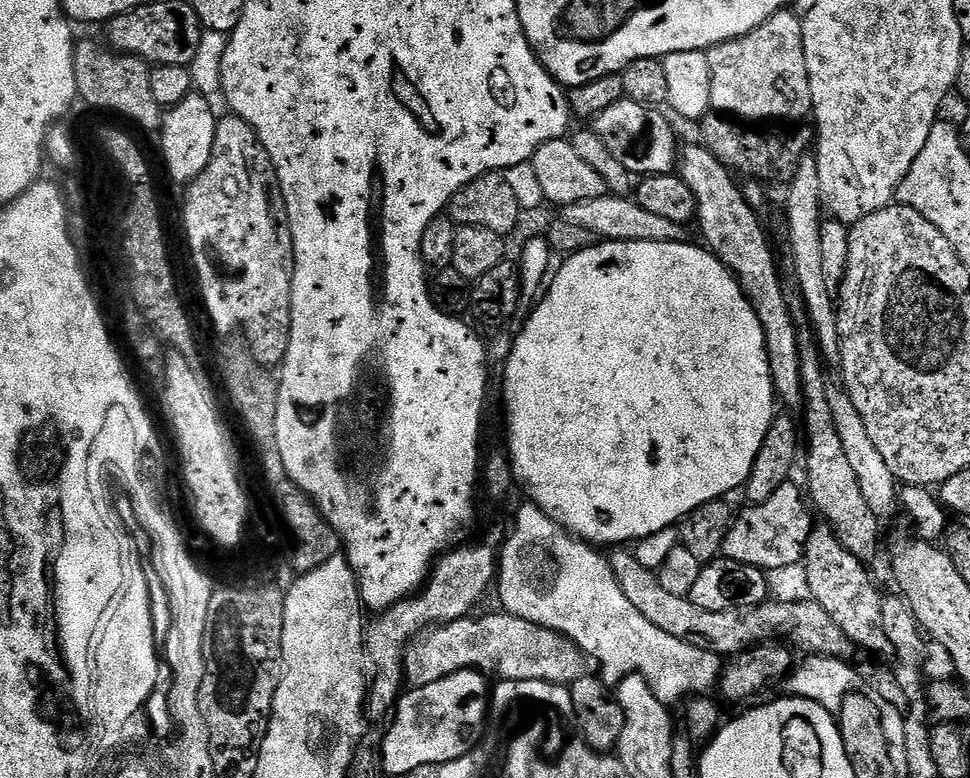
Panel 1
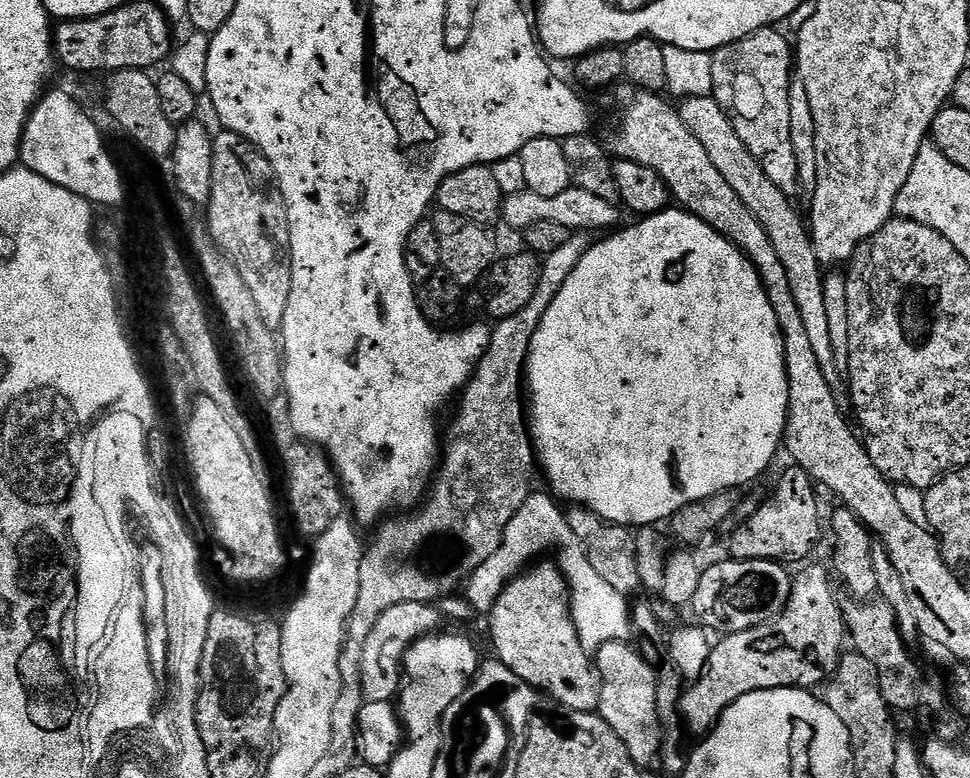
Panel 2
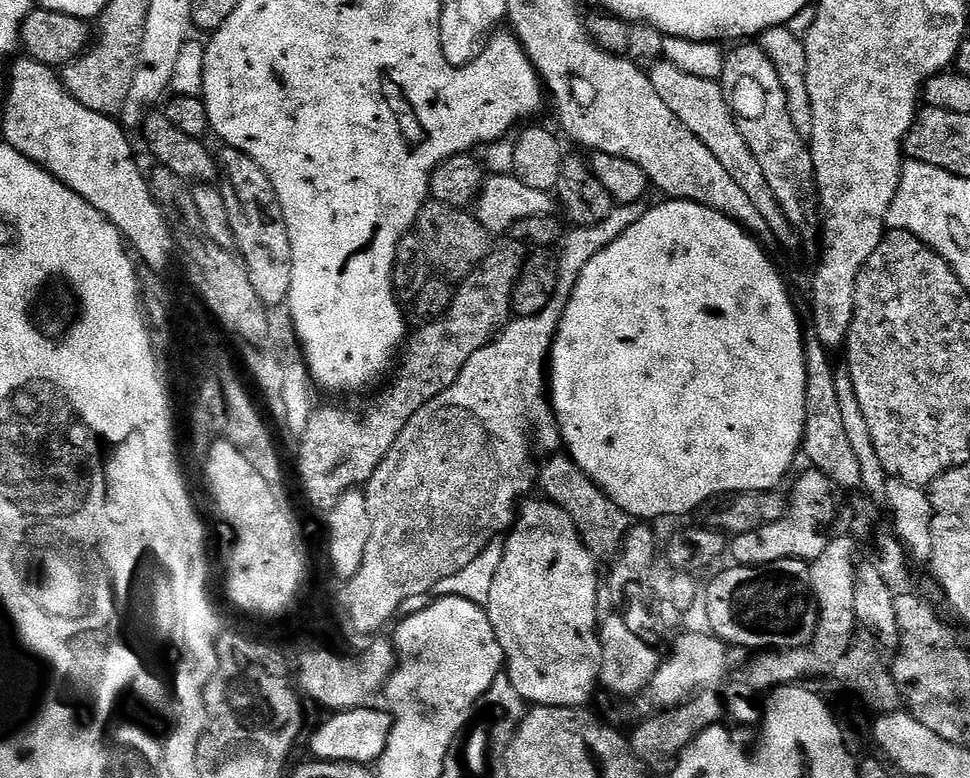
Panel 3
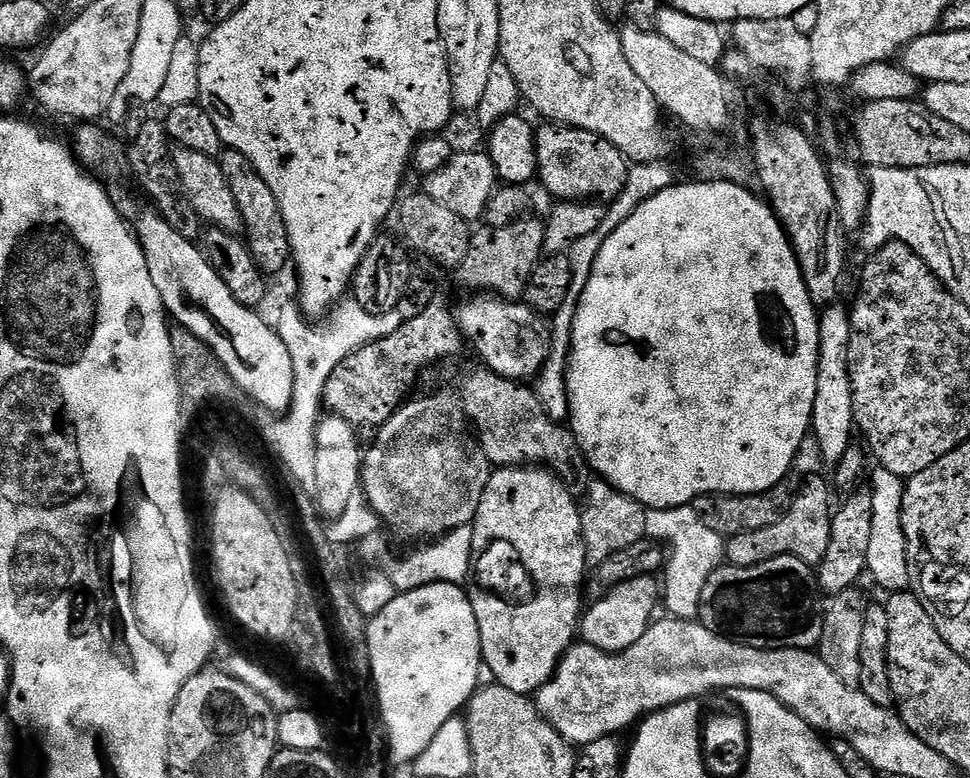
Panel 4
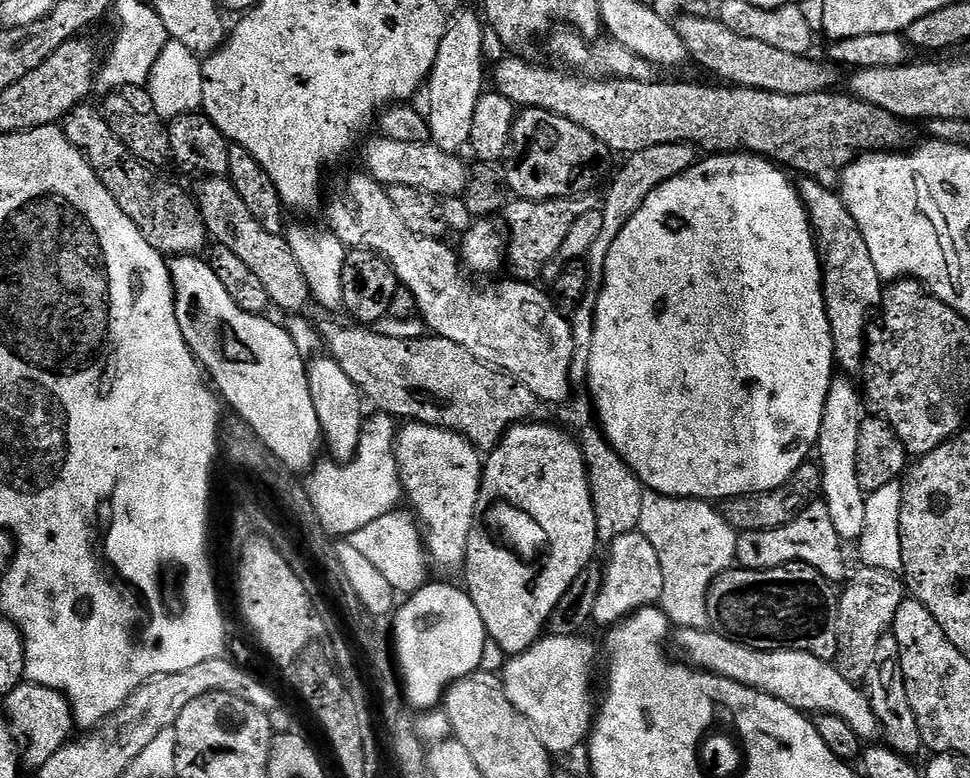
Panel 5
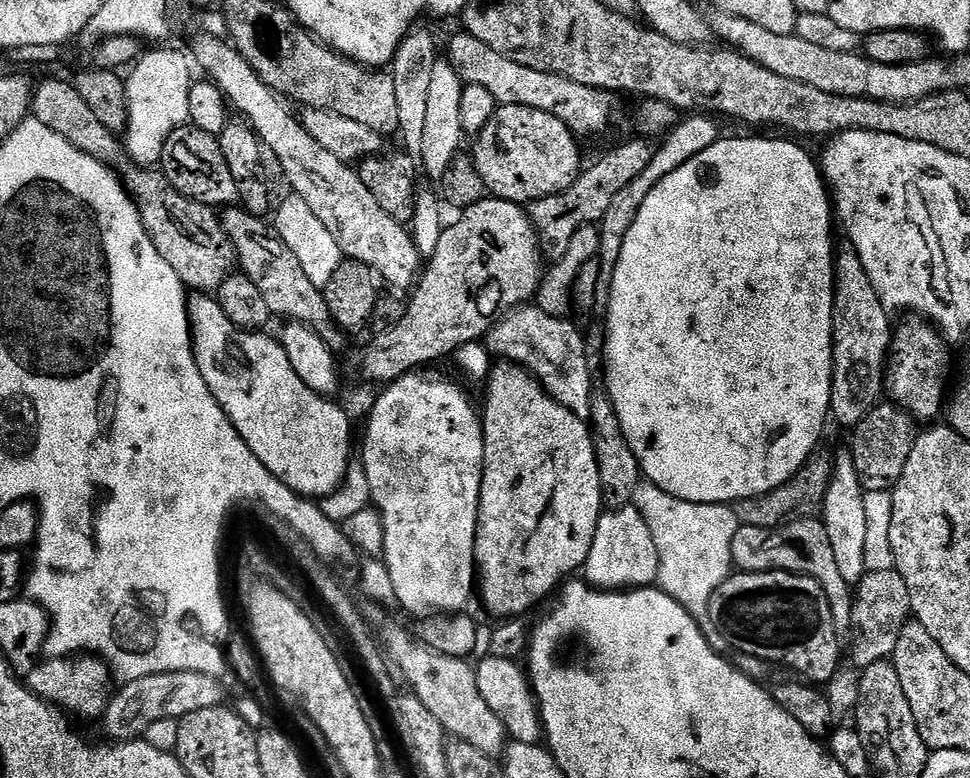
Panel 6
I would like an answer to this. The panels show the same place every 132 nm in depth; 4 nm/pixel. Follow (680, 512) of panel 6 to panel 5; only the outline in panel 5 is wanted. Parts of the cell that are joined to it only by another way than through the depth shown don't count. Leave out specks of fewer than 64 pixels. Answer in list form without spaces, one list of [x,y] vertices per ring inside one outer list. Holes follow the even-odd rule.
[[[651,490],[642,498],[642,518],[639,532],[654,546],[662,566],[662,594],[658,604],[668,616],[669,625],[681,628],[708,628],[708,591],[723,572],[733,567],[736,559],[737,531],[707,500],[682,500],[678,496],[663,496]]]

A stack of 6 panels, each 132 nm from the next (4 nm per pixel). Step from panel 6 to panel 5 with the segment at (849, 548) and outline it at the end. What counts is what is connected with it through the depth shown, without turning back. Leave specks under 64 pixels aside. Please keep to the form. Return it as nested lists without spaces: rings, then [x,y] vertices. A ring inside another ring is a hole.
[[[833,379],[826,394],[826,406],[822,410],[822,426],[814,449],[820,465],[820,491],[826,510],[834,521],[834,530],[838,530],[841,541],[859,541],[866,527],[866,494],[858,486],[856,454],[858,452],[858,430],[866,419],[866,408],[861,393],[851,384],[851,379]]]

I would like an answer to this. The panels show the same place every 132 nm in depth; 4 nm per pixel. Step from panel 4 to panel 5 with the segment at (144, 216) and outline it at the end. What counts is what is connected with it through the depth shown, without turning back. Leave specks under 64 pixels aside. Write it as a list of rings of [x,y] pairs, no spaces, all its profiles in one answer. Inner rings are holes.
[[[199,255],[171,257],[168,260],[168,273],[176,295],[176,317],[182,338],[186,338],[188,349],[199,360],[201,369],[210,377],[223,403],[233,408],[232,412],[250,426],[253,434],[269,447],[289,471],[307,473],[317,463],[316,455],[322,452],[322,437],[318,414],[314,414],[314,398],[310,398],[308,365],[298,352],[287,327],[283,323],[275,324],[267,320],[267,315],[242,310],[238,302],[230,298],[226,286],[222,286],[207,259]]]

